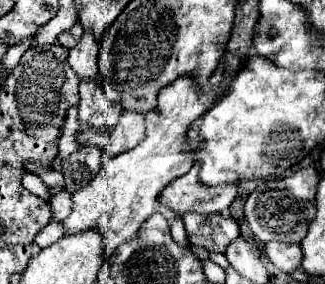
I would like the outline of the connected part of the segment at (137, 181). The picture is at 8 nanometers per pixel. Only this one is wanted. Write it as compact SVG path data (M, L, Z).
M181 76L169 88L159 92L159 104L145 116L147 138L129 152L123 152L115 158L101 157L101 172L79 192L73 194L71 214L63 220L65 234L77 234L85 230L97 230L103 236L103 256L111 258L115 248L127 240L131 240L139 226L155 212L161 212L169 226L173 238L181 246L191 246L183 228L183 220L179 220L169 208L165 208L157 198L159 192L173 182L175 178L187 174L193 166L195 152L183 152L187 142L187 130L193 120L207 112L207 108L217 100L221 88L205 94L205 88L189 82L189 76Z

